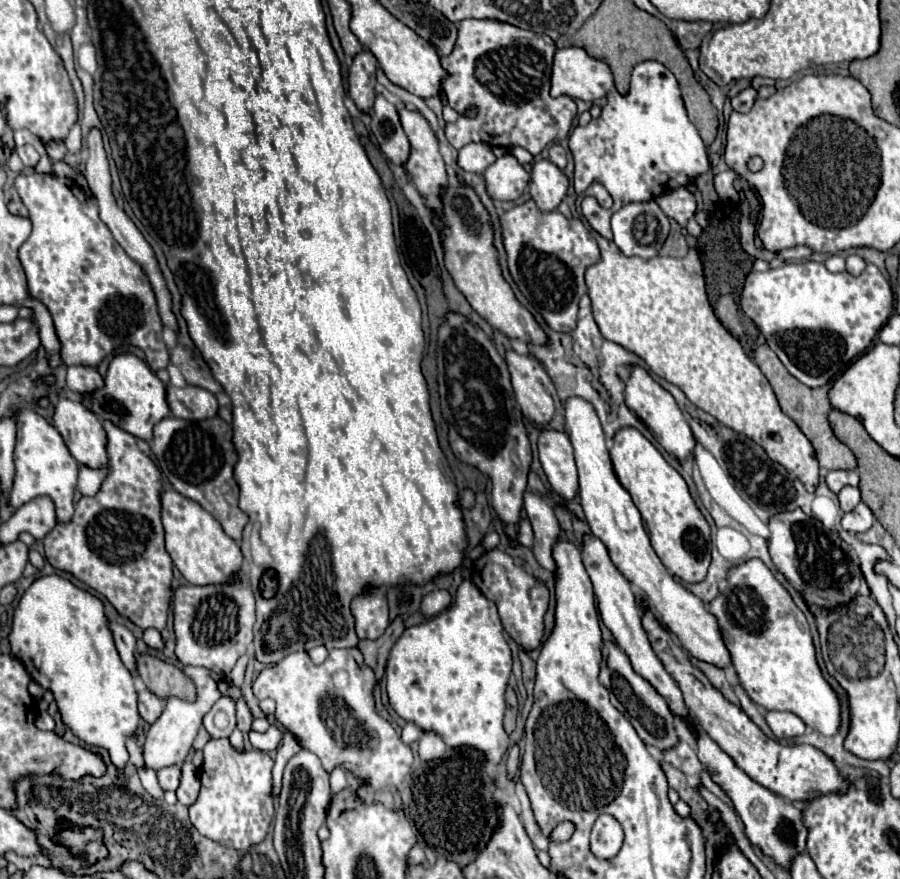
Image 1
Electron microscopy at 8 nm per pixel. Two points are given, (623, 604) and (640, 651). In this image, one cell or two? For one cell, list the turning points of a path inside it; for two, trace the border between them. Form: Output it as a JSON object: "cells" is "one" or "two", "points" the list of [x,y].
{"cells":"one","points":[[638,640],[642,650]]}

